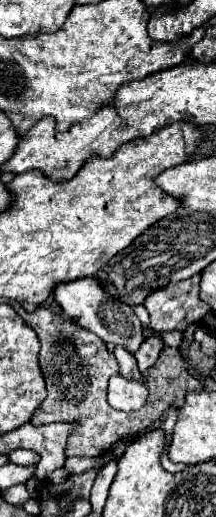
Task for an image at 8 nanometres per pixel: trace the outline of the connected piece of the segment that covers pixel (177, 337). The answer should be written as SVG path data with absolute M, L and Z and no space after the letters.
M173 330L173 332L163 332L163 334L157 334L157 336L161 336L161 338L165 340L165 344L167 344L167 346L175 346L175 348L179 348L179 346L183 344L183 340L185 340L183 332L179 332L179 330Z

